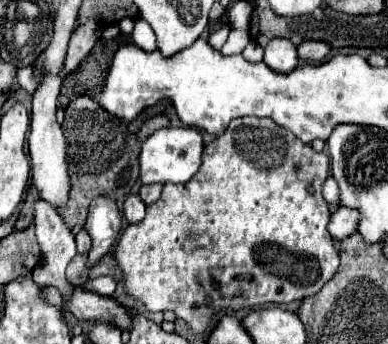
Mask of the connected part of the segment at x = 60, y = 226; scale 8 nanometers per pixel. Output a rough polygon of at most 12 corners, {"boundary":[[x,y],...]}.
{"boundary":[[35,201],[33,223],[41,265],[37,285],[67,297],[65,267],[77,255],[75,235],[57,209]]}

